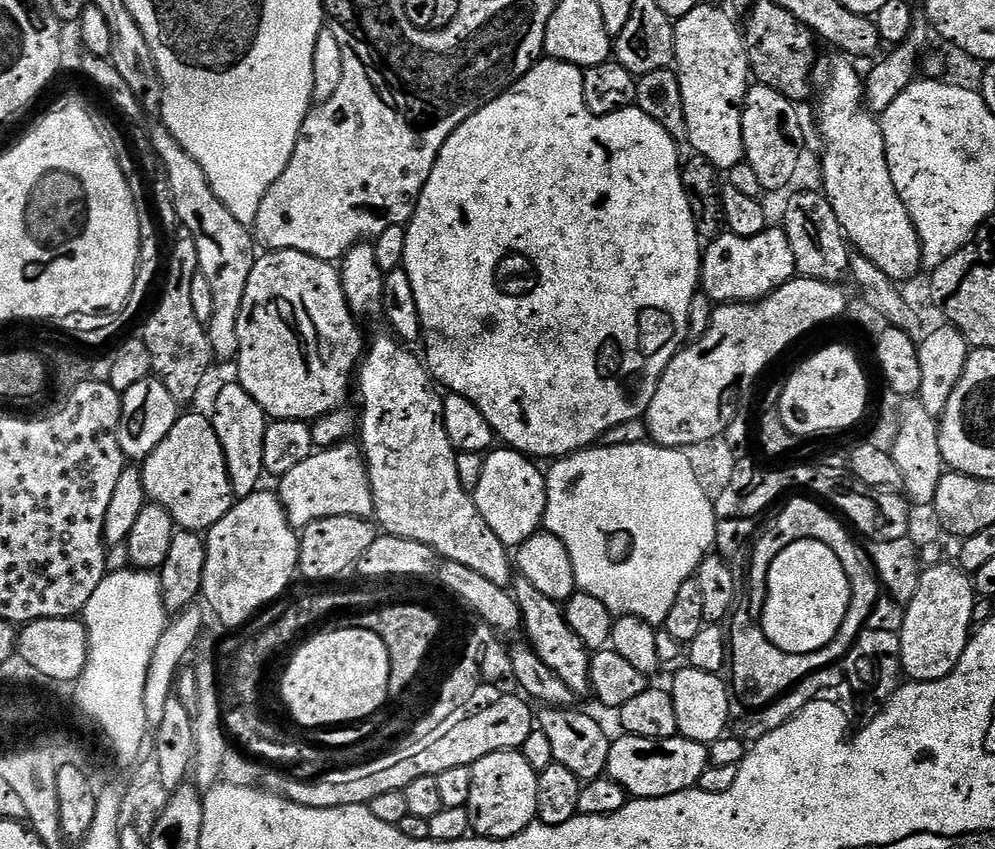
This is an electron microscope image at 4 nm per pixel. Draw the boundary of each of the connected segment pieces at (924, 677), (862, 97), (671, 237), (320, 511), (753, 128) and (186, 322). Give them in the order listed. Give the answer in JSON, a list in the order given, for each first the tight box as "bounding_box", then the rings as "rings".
[{"bounding_box":[898,564,978,682],"rings":[[[952,564],[925,567],[914,598],[903,609],[904,621],[898,627],[900,667],[909,681],[934,682],[946,678],[958,666],[973,635],[972,619],[978,599],[974,580],[963,568]]]},{"bounding_box":[818,54,922,282],"rings":[[[836,54],[836,57],[828,64],[828,77],[824,80],[824,89],[819,89],[818,100],[820,96],[820,136],[824,139],[824,185],[822,185],[822,191],[827,196],[830,206],[834,210],[834,214],[838,218],[838,222],[842,226],[845,237],[850,241],[851,247],[855,249],[857,253],[860,253],[864,257],[878,266],[878,270],[884,271],[890,279],[895,282],[903,282],[902,280],[912,280],[919,272],[922,272],[922,257],[920,254],[920,239],[916,233],[916,227],[914,222],[910,218],[910,214],[906,210],[906,206],[902,202],[902,198],[898,194],[898,190],[894,190],[894,178],[890,178],[890,166],[886,162],[886,142],[884,141],[884,135],[880,129],[880,121],[875,115],[866,107],[866,84],[860,76],[856,73],[856,68],[852,64],[853,61],[849,59],[847,55]]]},{"bounding_box":[402,58,702,458],"rings":[[[547,58],[537,60],[521,80],[517,80],[501,96],[494,97],[489,104],[483,104],[477,112],[470,114],[470,118],[466,118],[466,122],[459,124],[454,130],[454,134],[450,134],[450,138],[446,138],[446,142],[434,162],[434,170],[418,198],[414,214],[406,225],[405,254],[402,267],[410,278],[410,286],[414,286],[414,302],[418,302],[420,326],[423,329],[422,345],[424,344],[425,352],[423,355],[426,357],[426,367],[433,381],[437,385],[445,384],[445,389],[448,392],[464,396],[470,402],[474,402],[474,406],[478,406],[478,410],[482,410],[486,422],[490,422],[493,433],[499,439],[501,436],[504,439],[501,441],[507,447],[523,452],[529,458],[540,458],[536,456],[563,458],[572,455],[573,452],[593,447],[607,432],[614,430],[614,426],[622,426],[622,422],[639,420],[647,413],[650,398],[654,398],[654,390],[658,386],[666,366],[670,366],[670,362],[682,347],[680,339],[685,339],[688,336],[690,302],[695,298],[702,284],[700,279],[702,241],[696,232],[696,215],[692,212],[682,182],[682,174],[680,173],[682,155],[680,156],[679,151],[681,152],[681,149],[676,141],[670,138],[670,134],[666,134],[666,130],[662,130],[662,126],[658,126],[658,122],[654,122],[654,118],[650,118],[650,114],[646,114],[641,108],[629,106],[612,112],[608,116],[595,116],[593,112],[589,112],[582,94],[581,68],[577,64],[567,64],[561,60],[549,60]]]},{"bounding_box":[278,443,374,528],"rings":[[[359,443],[336,444],[333,448],[313,451],[312,456],[306,458],[306,462],[294,466],[290,474],[279,477],[278,495],[293,528],[305,528],[310,522],[318,522],[318,518],[368,518],[373,515],[374,498],[368,477],[368,465],[361,456],[362,448]]]},{"bounding_box":[744,82,804,193],"rings":[[[759,82],[749,87],[744,99],[744,160],[754,166],[754,174],[758,174],[758,182],[765,193],[786,187],[800,168],[800,159],[804,156],[804,124],[796,108],[797,105],[781,92]]]},{"bounding_box":[142,227,214,406],"rings":[[[181,227],[179,234],[180,237],[172,244],[172,257],[168,260],[168,277],[164,280],[164,293],[160,296],[160,305],[145,322],[142,339],[146,350],[150,352],[155,379],[163,382],[166,390],[170,390],[177,405],[184,406],[199,394],[200,387],[208,376],[208,367],[211,366],[212,360],[214,361],[214,353],[206,325],[198,322],[190,299],[190,282],[194,282],[200,271],[198,246],[188,228]]]}]

